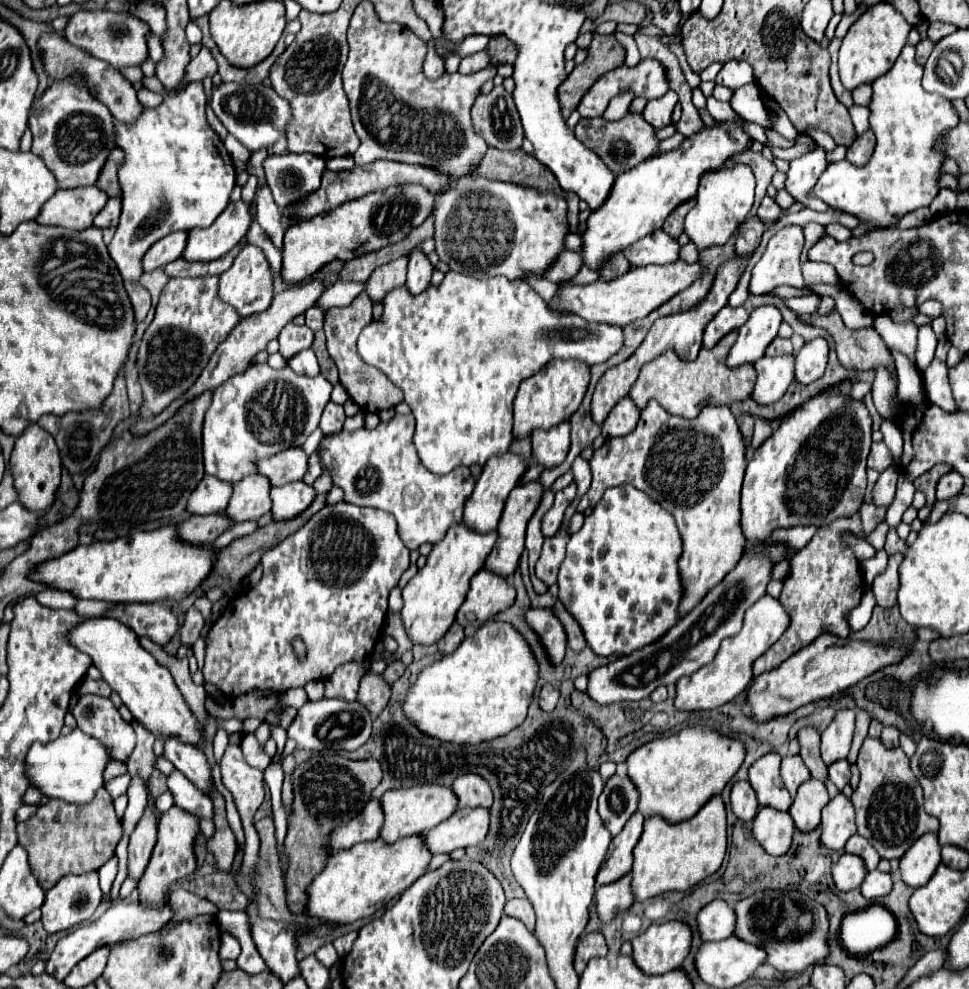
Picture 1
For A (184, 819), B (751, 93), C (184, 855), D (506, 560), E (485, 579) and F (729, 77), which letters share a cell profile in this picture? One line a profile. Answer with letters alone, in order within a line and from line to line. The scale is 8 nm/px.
A C
B
D
E
F

